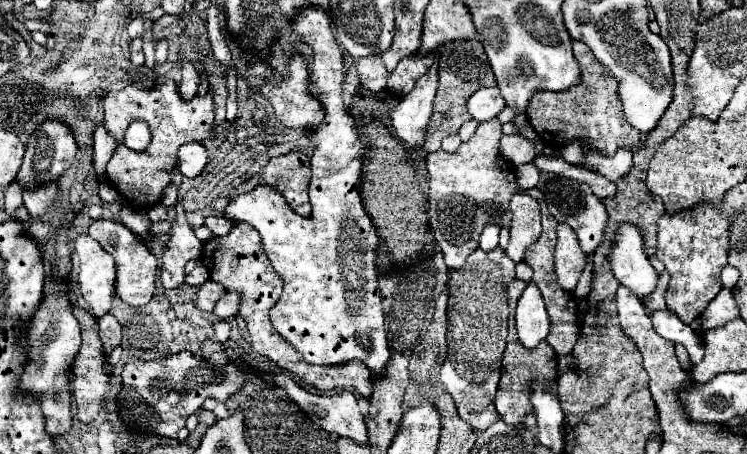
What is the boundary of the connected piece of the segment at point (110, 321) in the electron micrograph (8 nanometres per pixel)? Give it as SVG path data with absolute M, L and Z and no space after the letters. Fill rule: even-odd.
M108 314L108 316L102 316L98 320L98 326L100 326L98 334L100 334L100 340L102 340L104 352L110 354L120 344L120 338L122 338L120 336L120 324L112 314Z

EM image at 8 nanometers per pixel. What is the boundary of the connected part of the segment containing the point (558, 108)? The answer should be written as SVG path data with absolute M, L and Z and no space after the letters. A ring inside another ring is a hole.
M574 40L572 52L580 64L580 84L564 92L536 92L527 110L532 128L550 148L560 148L574 138L586 138L604 154L612 154L618 146L636 150L642 144L642 138L640 132L636 132L636 128L626 122L626 116L620 108L620 98L616 96L616 80L612 80L612 76L608 76L608 72L604 72L604 68L596 64L586 44Z

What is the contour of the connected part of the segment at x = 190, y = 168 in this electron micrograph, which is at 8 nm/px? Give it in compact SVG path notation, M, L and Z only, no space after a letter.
M188 142L178 152L178 170L186 178L196 178L208 164L208 152L200 142Z

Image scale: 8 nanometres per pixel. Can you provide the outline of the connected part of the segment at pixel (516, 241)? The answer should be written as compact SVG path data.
M518 192L512 196L512 224L510 224L510 242L506 246L506 254L514 262L524 260L526 248L538 240L540 226L540 206L526 192Z

